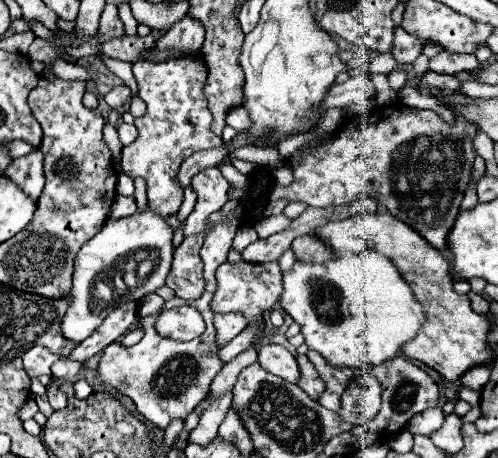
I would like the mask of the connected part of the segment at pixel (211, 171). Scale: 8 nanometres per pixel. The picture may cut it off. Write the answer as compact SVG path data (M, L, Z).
M206 168L204 172L198 172L198 176L192 180L192 186L198 192L198 202L184 224L184 236L204 232L208 216L222 210L222 206L230 200L228 192L232 188L218 168Z

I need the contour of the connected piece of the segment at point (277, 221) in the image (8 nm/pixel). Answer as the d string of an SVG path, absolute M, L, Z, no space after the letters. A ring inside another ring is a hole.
M284 214L280 216L270 216L270 218L264 218L260 222L254 224L254 230L258 232L260 238L268 238L270 234L276 234L276 232L282 232L288 228L288 218Z

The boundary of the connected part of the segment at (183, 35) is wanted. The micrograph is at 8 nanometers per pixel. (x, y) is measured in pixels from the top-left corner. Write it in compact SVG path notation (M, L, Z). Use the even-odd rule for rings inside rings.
M184 16L182 20L174 22L172 28L156 42L156 48L150 50L150 60L166 60L166 58L178 58L188 52L198 52L204 42L204 26L194 16Z

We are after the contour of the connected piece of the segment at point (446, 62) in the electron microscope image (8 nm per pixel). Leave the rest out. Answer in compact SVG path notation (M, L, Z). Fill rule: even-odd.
M442 50L436 58L430 60L430 70L440 72L440 74L458 74L464 70L474 70L478 68L478 60L474 54L454 54L454 52L446 52Z

